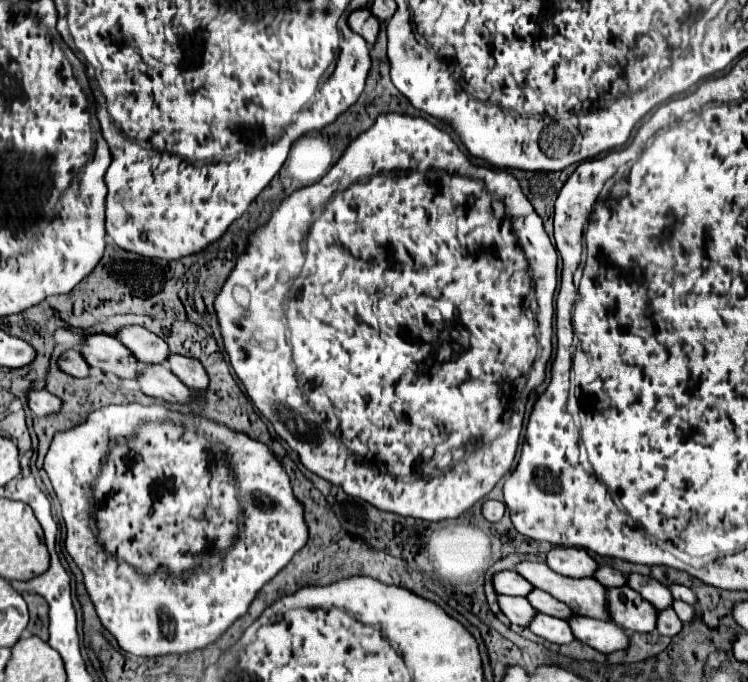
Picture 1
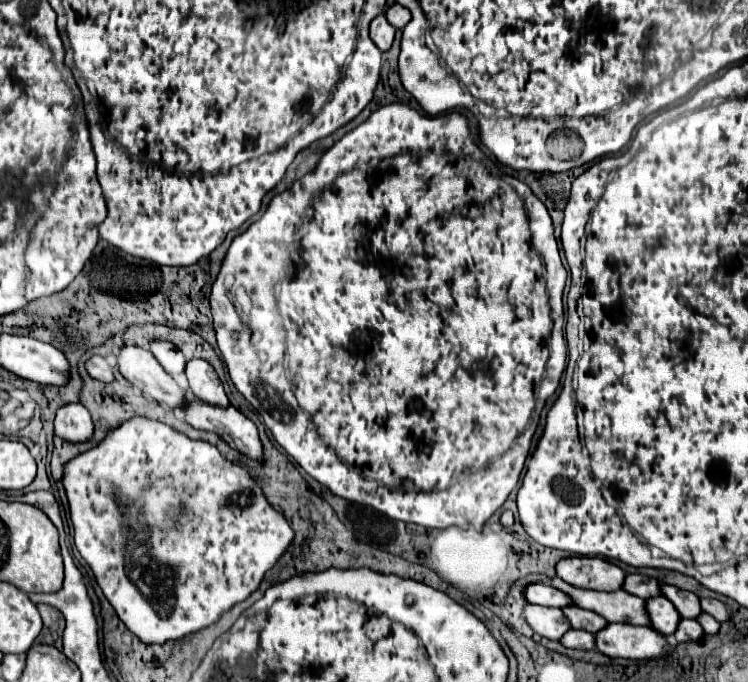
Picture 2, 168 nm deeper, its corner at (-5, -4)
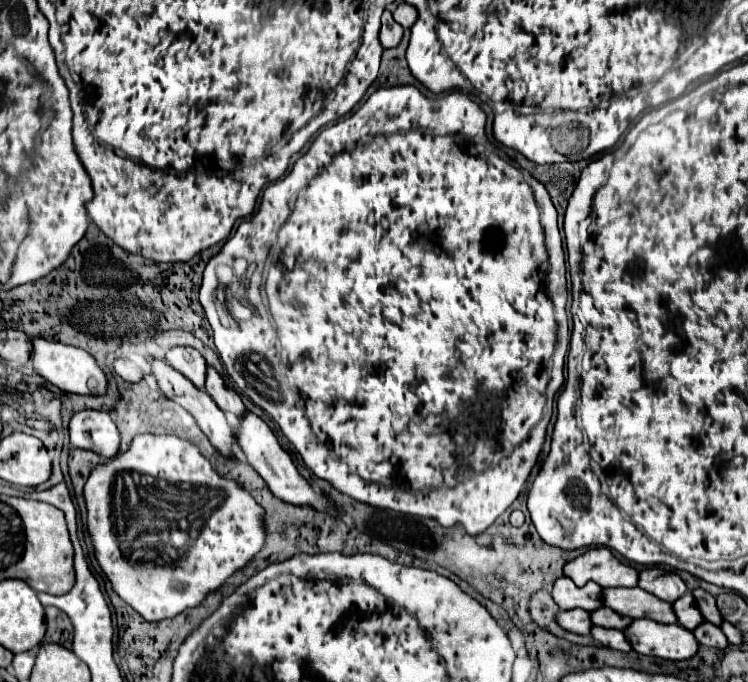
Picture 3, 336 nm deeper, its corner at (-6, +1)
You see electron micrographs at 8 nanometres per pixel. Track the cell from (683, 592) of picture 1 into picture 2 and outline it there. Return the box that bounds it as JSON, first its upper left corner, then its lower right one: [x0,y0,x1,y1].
[699,598,729,622]

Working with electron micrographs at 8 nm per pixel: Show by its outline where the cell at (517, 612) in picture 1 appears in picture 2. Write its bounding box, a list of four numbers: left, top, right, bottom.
[523,604,571,640]

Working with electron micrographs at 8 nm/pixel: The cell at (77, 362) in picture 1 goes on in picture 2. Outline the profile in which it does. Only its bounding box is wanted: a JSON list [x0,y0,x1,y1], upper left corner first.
[85,356,113,382]

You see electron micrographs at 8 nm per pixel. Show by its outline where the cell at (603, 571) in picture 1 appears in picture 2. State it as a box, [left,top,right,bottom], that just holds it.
[621,574,659,598]

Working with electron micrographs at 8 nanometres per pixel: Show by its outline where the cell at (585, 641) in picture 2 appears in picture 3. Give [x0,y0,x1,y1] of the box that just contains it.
[592,627,632,651]

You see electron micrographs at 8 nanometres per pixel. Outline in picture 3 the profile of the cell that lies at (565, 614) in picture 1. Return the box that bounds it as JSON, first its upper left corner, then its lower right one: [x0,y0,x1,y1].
[590,607,634,631]

